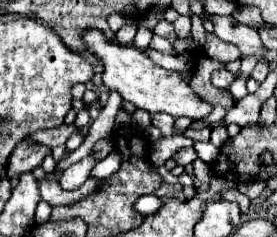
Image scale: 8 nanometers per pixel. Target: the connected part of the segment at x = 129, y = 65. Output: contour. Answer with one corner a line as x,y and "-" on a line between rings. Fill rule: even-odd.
88,30
84,34
84,44
88,46
90,52
94,52
104,62
104,76
102,76
104,86
120,92
120,96
136,104
136,108
148,110
150,114
166,112
174,118
186,116
192,122
204,120
210,114
212,106
208,102
202,102
202,98
194,94
190,84
182,80
180,72
170,72
160,68
148,58
146,52
136,50
132,46
120,46
118,42
108,42
100,30

